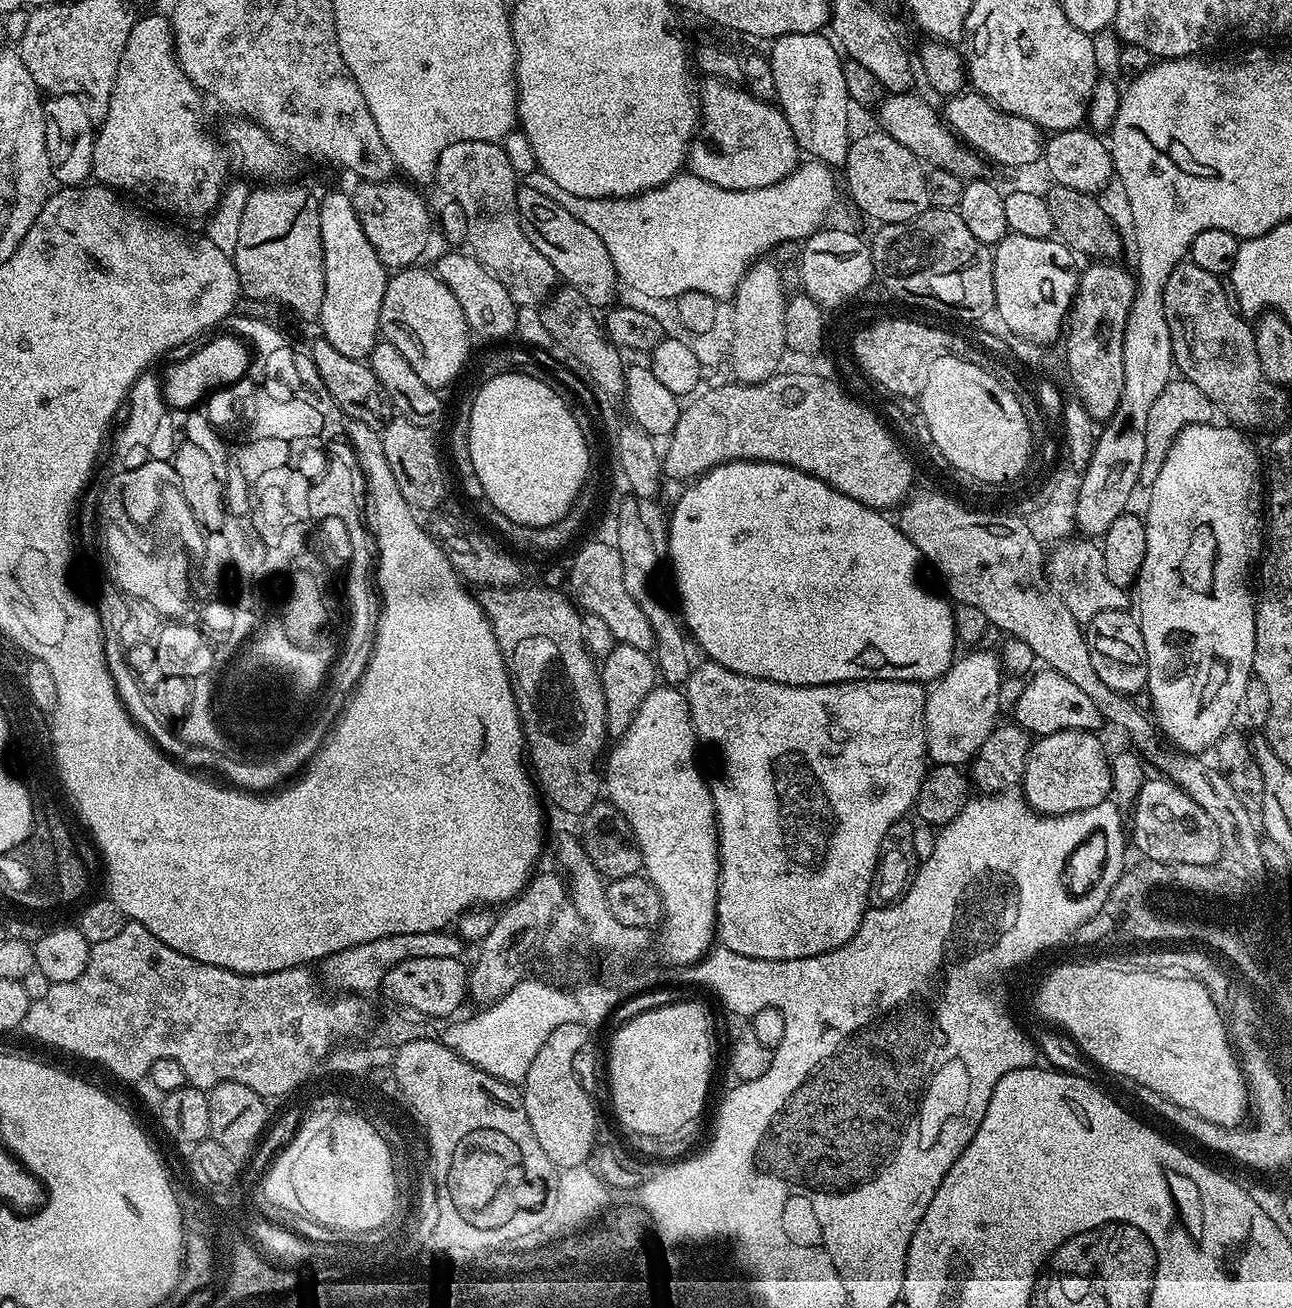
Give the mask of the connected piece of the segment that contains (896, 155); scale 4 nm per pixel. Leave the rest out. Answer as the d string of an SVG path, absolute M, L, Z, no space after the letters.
M883 130L858 135L851 141L842 167L842 180L848 183L852 200L872 220L881 225L905 224L929 209L926 198L926 168L902 142L894 142Z

